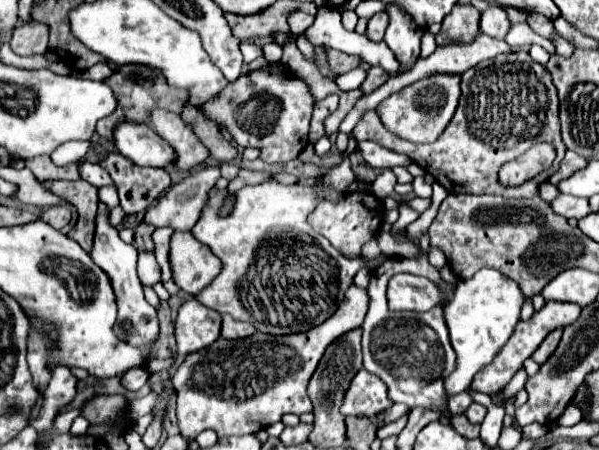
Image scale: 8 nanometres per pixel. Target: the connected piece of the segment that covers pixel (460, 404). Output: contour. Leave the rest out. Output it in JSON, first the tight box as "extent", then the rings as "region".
{"extent":[450,393,472,415],"region":[[[458,393],[458,395],[454,395],[454,397],[450,397],[450,412],[452,415],[462,414],[464,413],[464,409],[468,407],[472,403],[472,397],[468,395],[468,393]]]}

